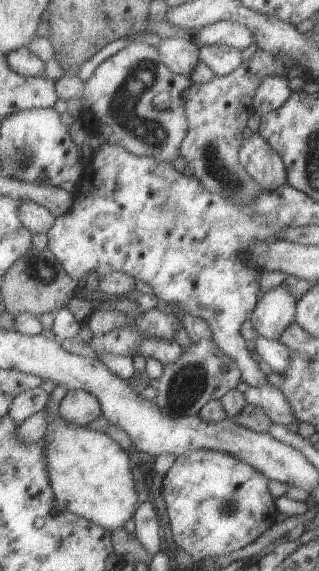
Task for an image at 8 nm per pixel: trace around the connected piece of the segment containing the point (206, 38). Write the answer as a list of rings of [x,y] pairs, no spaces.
[[[220,21],[205,26],[194,33],[193,39],[200,48],[215,44],[228,45],[241,51],[252,44],[258,47],[255,32],[248,25],[236,21]]]

